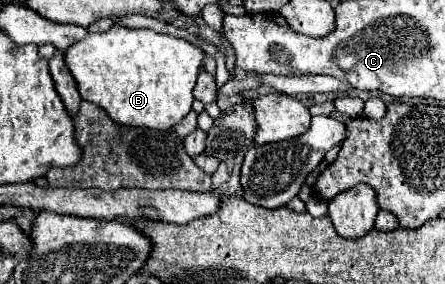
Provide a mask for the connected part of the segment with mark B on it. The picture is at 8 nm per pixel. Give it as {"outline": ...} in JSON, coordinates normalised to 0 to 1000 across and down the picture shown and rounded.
{"outline":[[[249,95],[231,116],[200,116],[187,144],[160,158],[146,180],[146,215],[160,264],[173,285],[173,313],[191,356],[204,356],[231,377],[258,433],[294,440],[294,447],[335,447],[335,454],[384,454],[398,440],[434,370],[434,306],[443,271],[456,243],[456,173],[375,123],[353,116],[339,102],[281,102],[281,95]]]}

